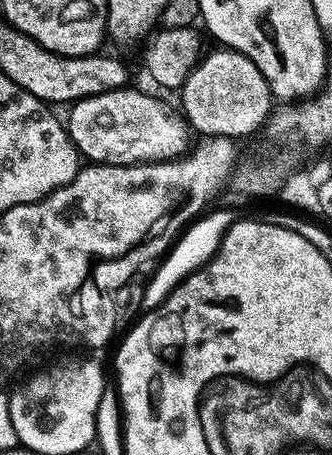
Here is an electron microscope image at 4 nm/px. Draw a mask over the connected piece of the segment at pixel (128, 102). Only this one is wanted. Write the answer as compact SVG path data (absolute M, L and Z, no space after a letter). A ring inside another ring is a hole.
M130 90L100 93L69 104L70 116L65 116L64 126L74 143L75 152L81 158L83 155L91 164L107 167L132 167L135 163L160 163L163 159L177 159L185 155L188 150L187 124L177 114L174 116L156 96Z

